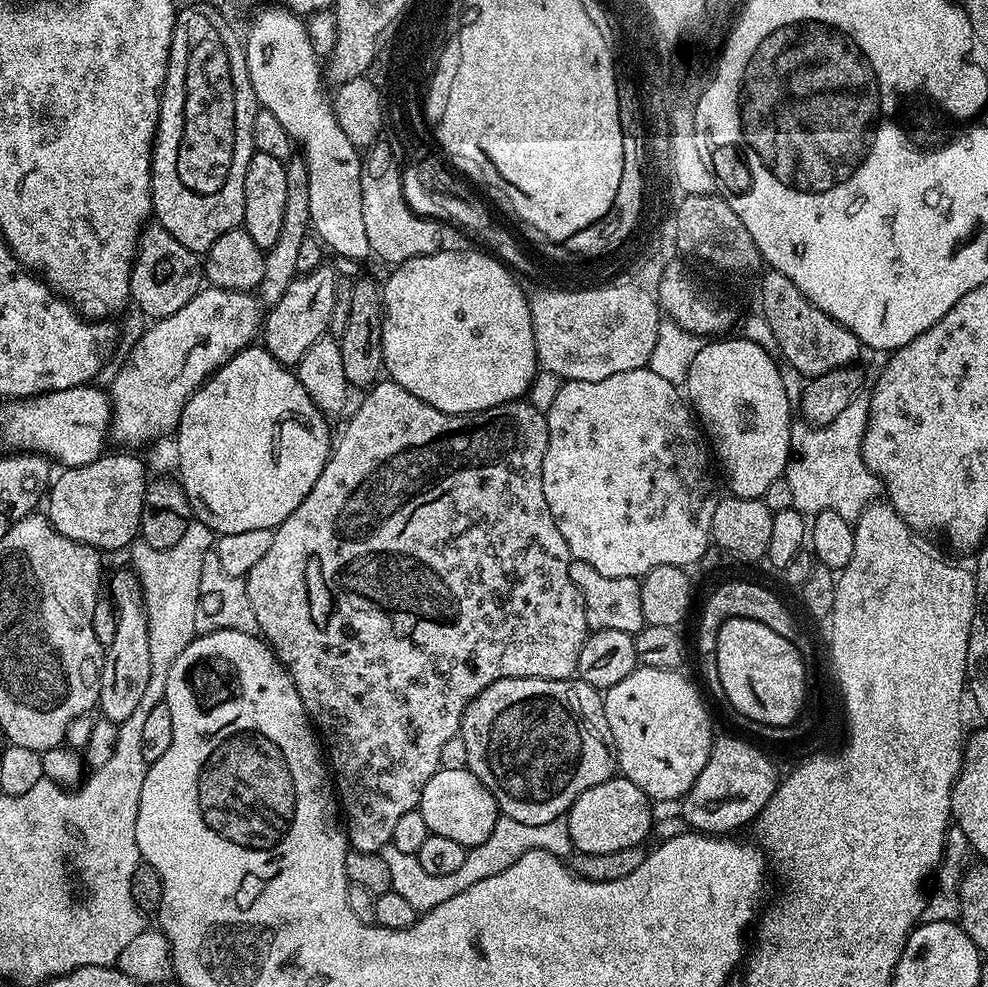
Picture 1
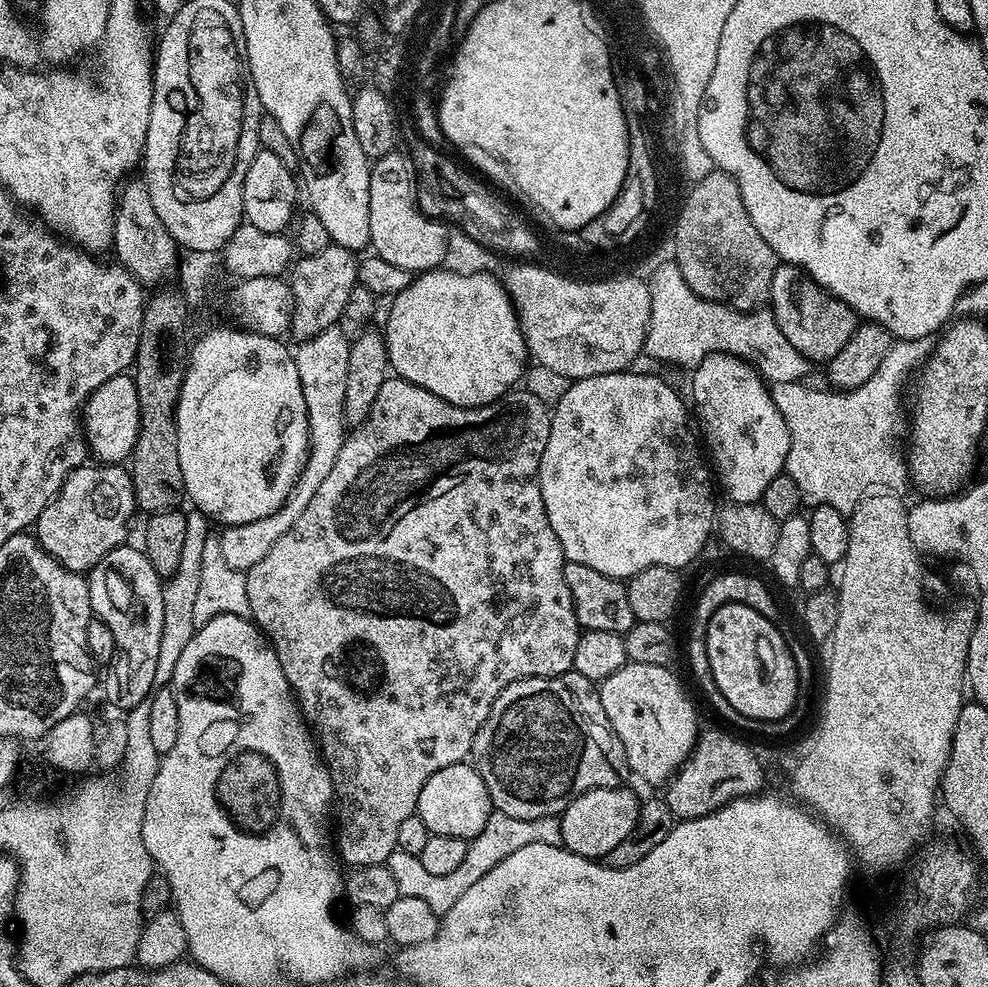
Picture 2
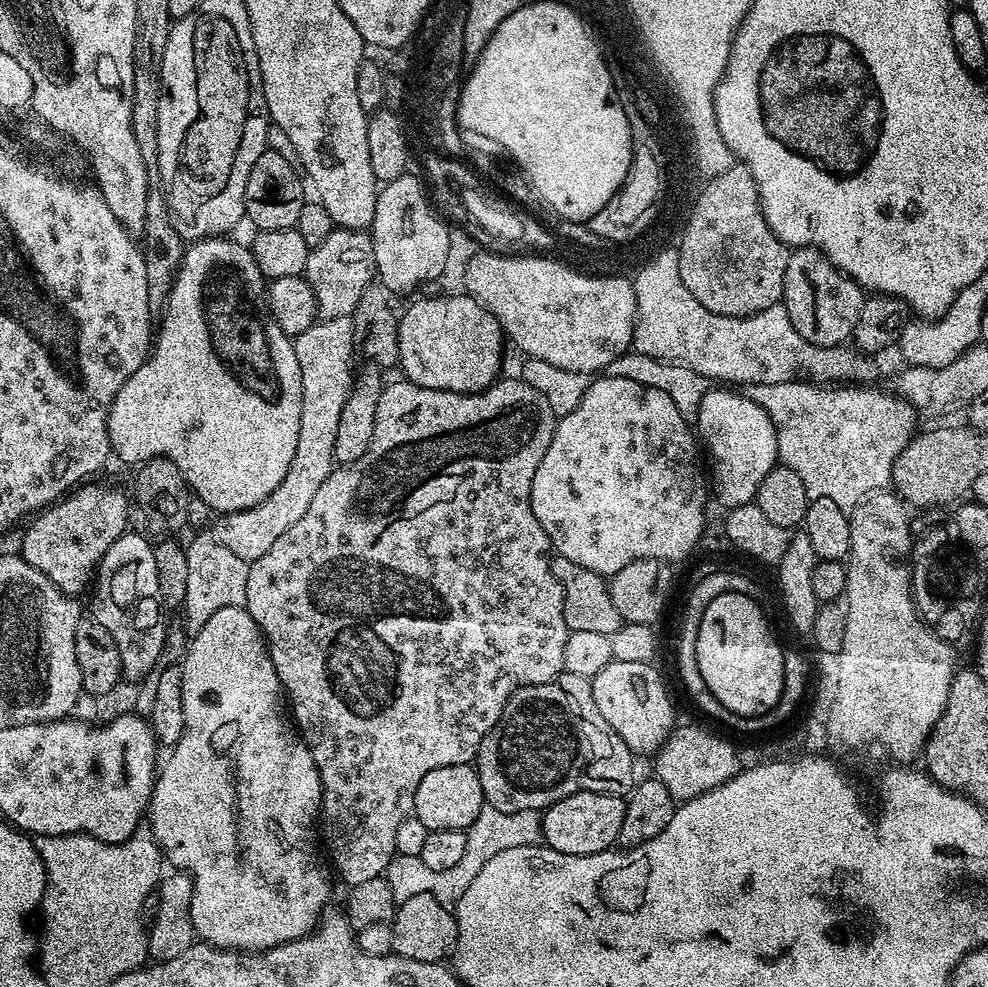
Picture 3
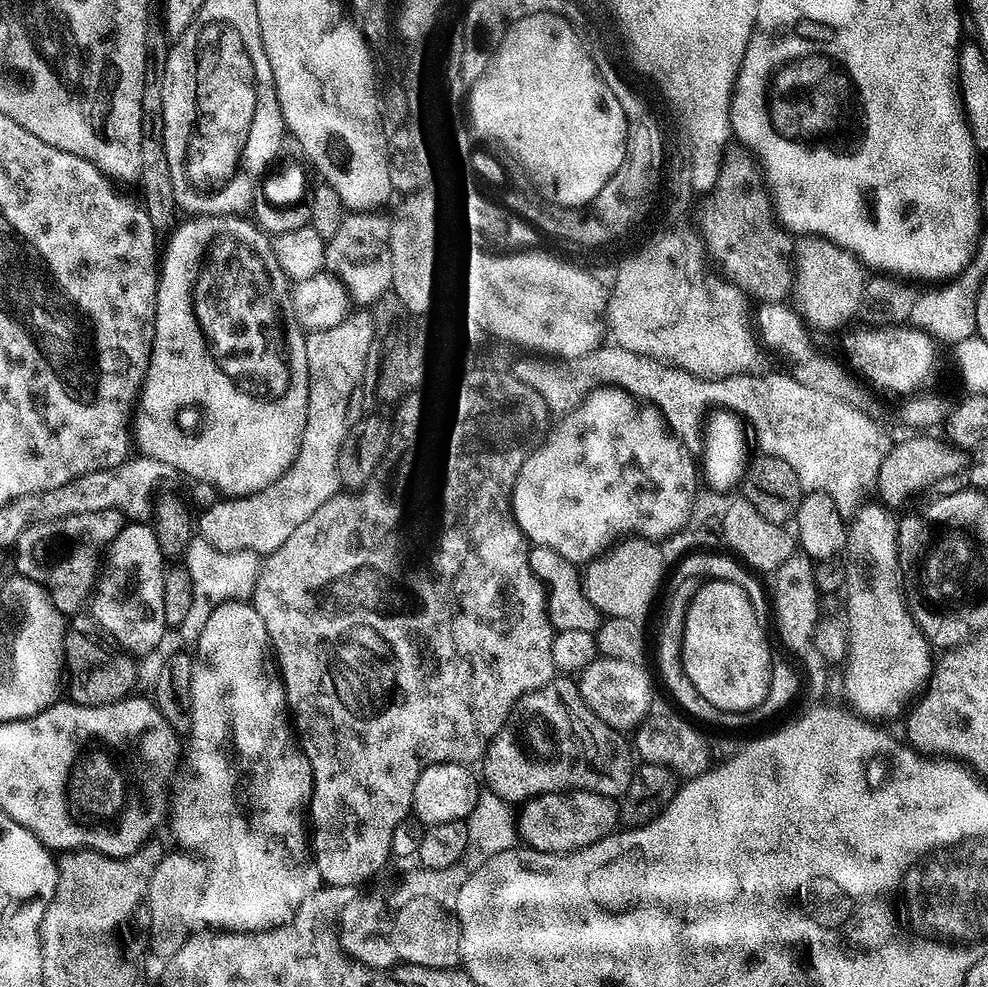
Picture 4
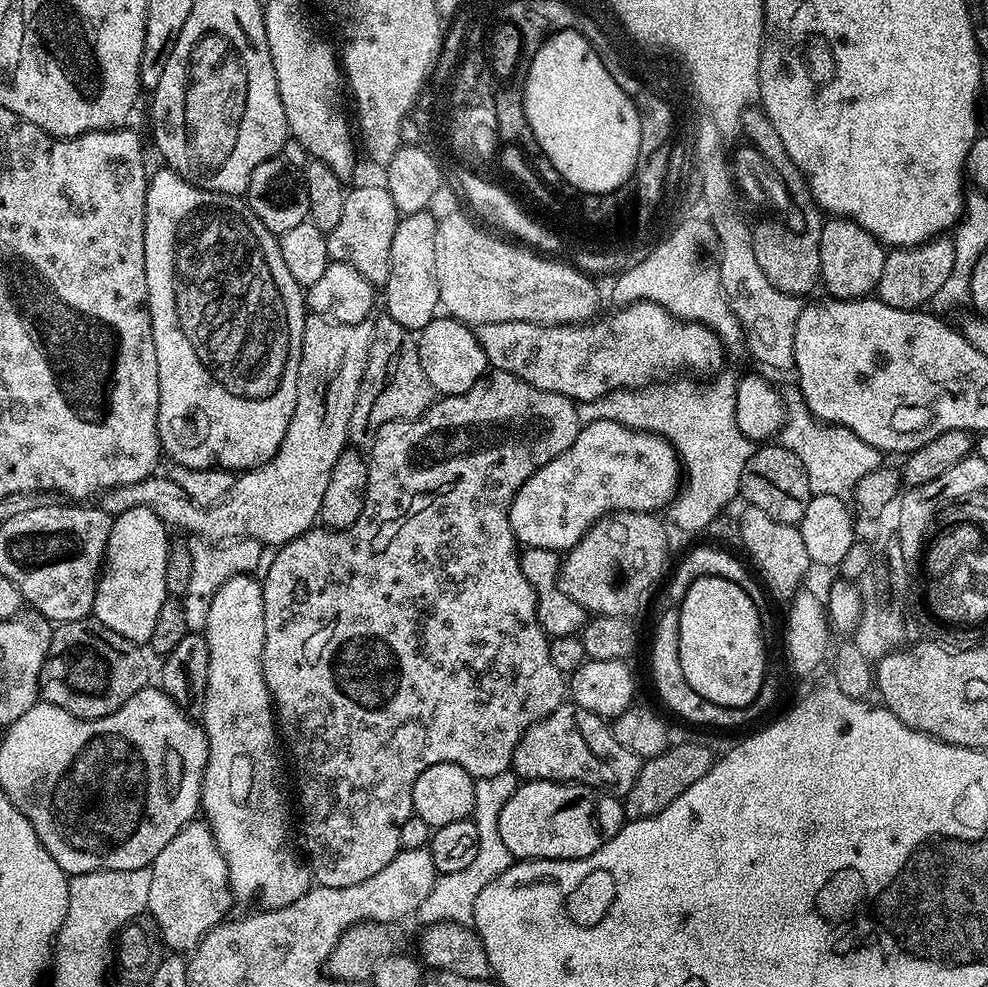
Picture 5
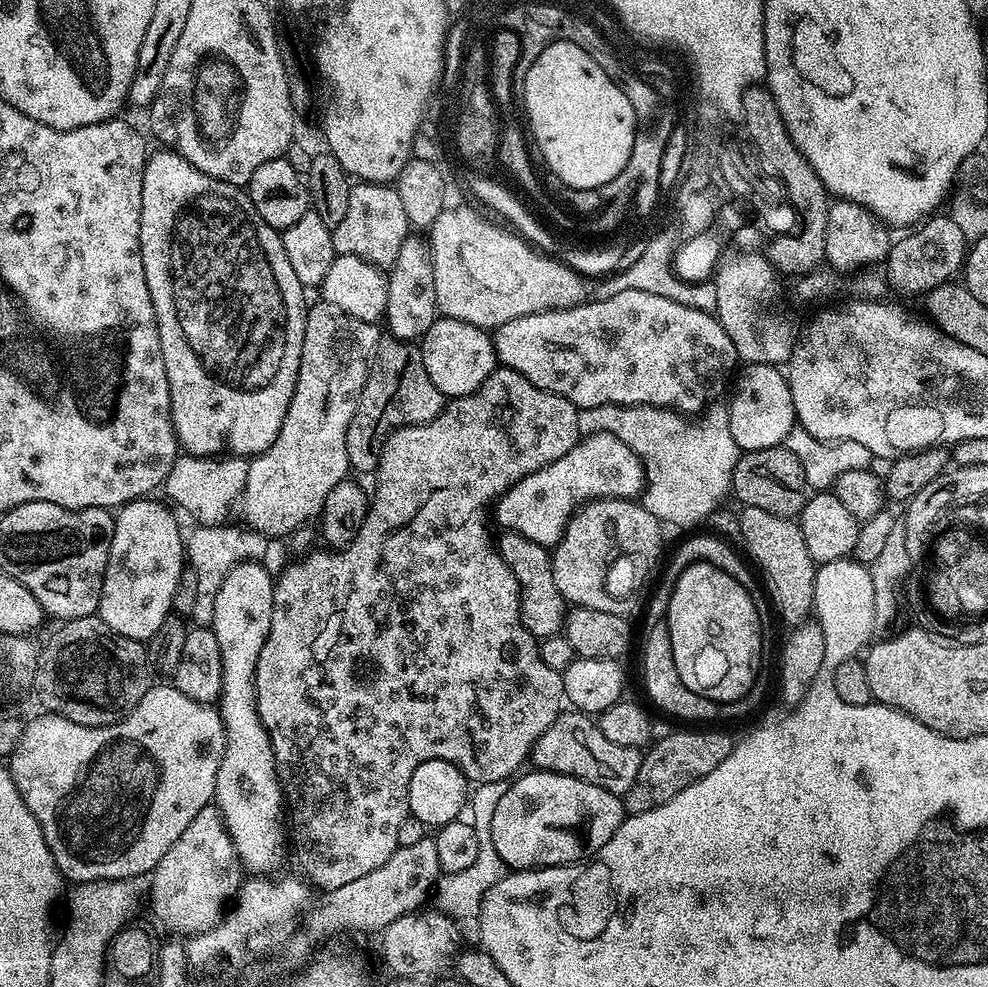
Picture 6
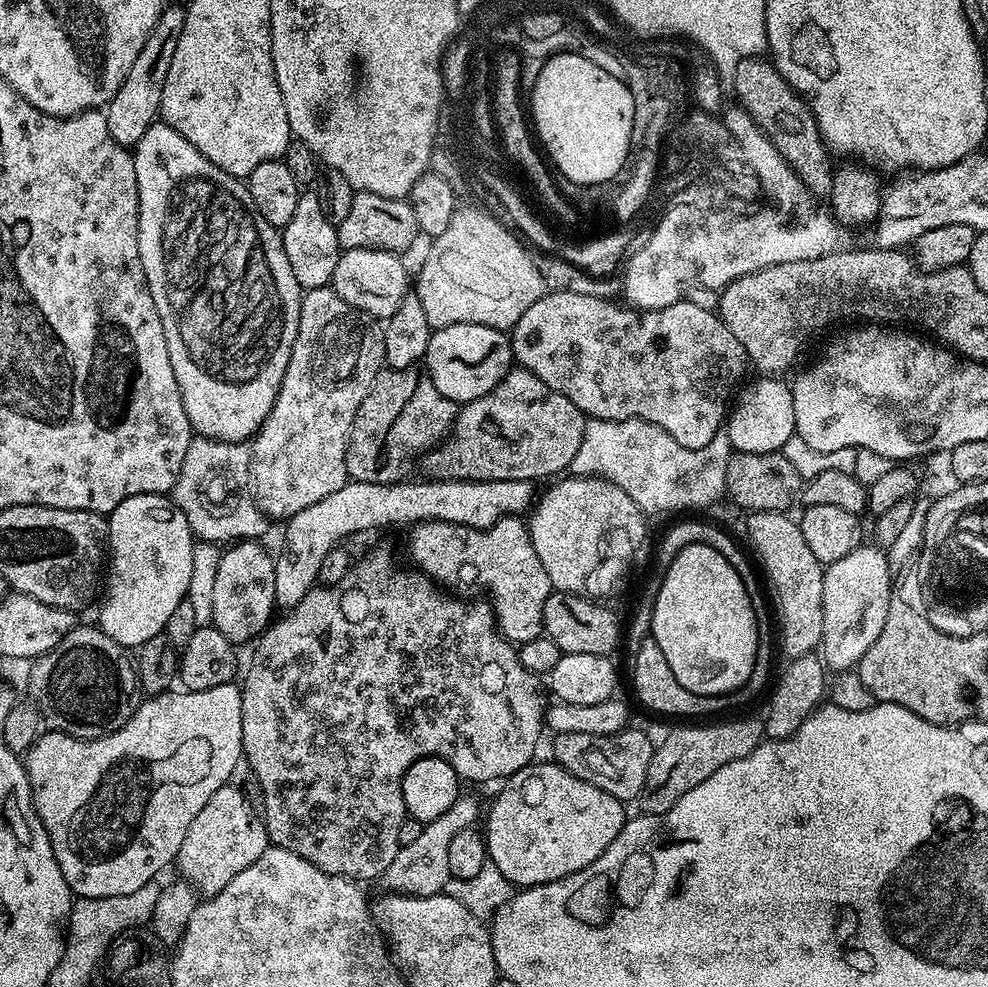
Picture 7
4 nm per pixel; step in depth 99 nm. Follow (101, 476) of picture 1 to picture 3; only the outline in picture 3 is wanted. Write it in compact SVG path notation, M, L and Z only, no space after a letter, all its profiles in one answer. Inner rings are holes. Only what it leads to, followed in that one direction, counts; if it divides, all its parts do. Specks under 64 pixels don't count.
M88 482L83 486L77 487L75 490L67 493L59 502L48 506L43 509L35 517L37 519L28 528L28 533L24 536L24 549L22 549L22 555L26 562L30 562L30 566L34 566L34 570L38 570L42 574L46 574L46 578L50 578L50 582L54 582L54 586L58 586L58 590L64 593L65 596L71 596L73 598L79 597L79 592L83 590L84 587L91 585L93 583L94 577L98 571L98 565L100 559L104 557L105 554L110 550L110 546L114 546L114 542L120 536L124 535L126 529L129 527L128 524L128 504L130 508L130 500L123 496L116 488L107 488L104 484L92 484L96 482Z

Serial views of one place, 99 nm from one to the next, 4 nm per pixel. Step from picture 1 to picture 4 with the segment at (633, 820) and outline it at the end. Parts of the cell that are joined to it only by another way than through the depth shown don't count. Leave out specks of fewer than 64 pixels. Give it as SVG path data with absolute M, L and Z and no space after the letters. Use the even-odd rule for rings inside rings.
M555 792L545 796L536 796L533 800L525 800L518 812L518 836L527 847L536 848L539 852L577 852L580 848L589 848L594 842L598 842L604 836L611 836L618 824L618 808L607 796L599 796L596 792Z

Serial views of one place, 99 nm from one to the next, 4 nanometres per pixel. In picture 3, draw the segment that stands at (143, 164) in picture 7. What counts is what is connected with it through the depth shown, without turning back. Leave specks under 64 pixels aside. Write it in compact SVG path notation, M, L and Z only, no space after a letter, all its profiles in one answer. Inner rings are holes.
M210 236L207 240L198 240L189 243L187 247L185 247L184 256L180 259L180 266L176 270L176 279L172 281L172 289L168 292L168 302L164 305L164 311L162 313L164 322L161 326L159 323L158 331L154 336L154 347L151 349L148 359L144 361L144 365L138 370L134 370L134 374L130 374L130 378L126 378L122 390L118 390L114 402L108 408L108 437L112 443L112 452L115 453L115 455L120 455L122 463L139 466L153 458L163 458L174 462L174 466L178 466L178 470L182 470L184 480L188 483L189 489L194 493L195 499L201 500L204 503L205 509L211 510L213 513L216 511L216 514L237 512L238 510L246 510L250 506L258 506L266 497L270 494L274 494L274 490L278 490L278 482L282 482L282 478L286 478L286 474L290 470L290 462L294 462L294 450L298 450L298 430L300 429L300 419L302 418L302 370L298 366L298 354L296 353L296 345L293 337L285 334L282 330L282 326L278 326L278 322L272 318L266 295L266 277L260 272L260 267L254 258L251 247L249 247L247 243L235 244L234 241L228 239L232 238Z

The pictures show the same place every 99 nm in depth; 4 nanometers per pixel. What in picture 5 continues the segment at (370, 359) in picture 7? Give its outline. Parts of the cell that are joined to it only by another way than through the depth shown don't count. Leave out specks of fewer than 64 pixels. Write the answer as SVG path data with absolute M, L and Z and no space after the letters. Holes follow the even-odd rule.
M305 315L302 358L298 366L298 394L294 414L286 430L286 438L282 438L276 453L259 468L237 475L233 479L232 489L220 503L212 505L211 508L202 508L185 494L175 479L168 477L167 480L166 477L160 476L161 474L153 474L137 484L111 488L99 497L99 507L109 514L119 514L128 508L149 508L173 529L185 528L186 531L193 532L193 537L209 542L257 540L265 546L289 544L317 523L322 494L326 494L326 482L330 482L330 470L334 470L334 462L338 462L349 443L348 423L360 393L360 384L364 381L364 371L368 365L368 353L372 351L373 339L374 328L371 323L347 324L327 316Z

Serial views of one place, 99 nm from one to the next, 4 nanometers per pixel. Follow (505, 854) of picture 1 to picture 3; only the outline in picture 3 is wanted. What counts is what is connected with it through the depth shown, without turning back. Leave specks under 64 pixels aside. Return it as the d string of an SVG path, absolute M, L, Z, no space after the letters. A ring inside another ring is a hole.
M485 806L476 821L466 830L468 837L462 862L450 866L450 870L430 870L430 866L426 866L426 862L422 862L418 856L393 856L388 864L386 879L390 890L394 890L397 905L406 902L406 898L414 898L414 894L430 894L438 898L438 902L455 906L462 898L462 894L466 894L466 889L470 887L470 882L474 882L482 866L486 866L486 862L494 858L494 854L502 854L502 850L510 850L514 846L541 843L544 835L540 825L541 819L541 813L534 810L507 812Z

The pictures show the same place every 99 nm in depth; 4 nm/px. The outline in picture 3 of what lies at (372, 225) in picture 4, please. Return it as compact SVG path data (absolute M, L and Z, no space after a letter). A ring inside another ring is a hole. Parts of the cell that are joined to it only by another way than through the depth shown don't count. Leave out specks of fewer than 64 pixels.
M333 227L330 238L309 251L302 273L314 290L319 319L352 316L362 294L373 283L375 271L374 242L371 235L358 228Z

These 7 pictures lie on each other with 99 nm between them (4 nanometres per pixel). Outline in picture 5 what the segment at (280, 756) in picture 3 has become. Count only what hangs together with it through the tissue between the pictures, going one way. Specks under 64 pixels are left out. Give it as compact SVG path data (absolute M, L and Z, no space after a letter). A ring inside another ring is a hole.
M255 575L235 576L234 578L230 578L230 582L226 582L226 586L222 586L222 590L218 590L218 594L214 594L214 602L210 602L210 618L206 618L206 626L202 633L205 642L208 643L210 674L208 675L208 685L206 686L206 694L204 695L202 705L202 713L204 712L202 727L208 735L208 761L206 762L204 781L202 782L200 807L208 829L214 834L216 844L226 858L228 885L232 887L233 897L237 901L248 900L251 896L256 896L260 892L260 900L264 903L261 905L265 909L271 910L273 908L284 908L287 904L293 904L298 898L302 898L302 894L306 894L310 887L310 872L306 867L305 861L302 859L301 853L299 851L296 853L292 849L292 832L288 829L288 796L284 793L284 768L280 765L281 749L278 747L278 724L274 719L272 696L268 692L268 687L264 681L264 671L262 670L264 635L266 634L264 607L262 606L263 593L264 590L261 581Z

